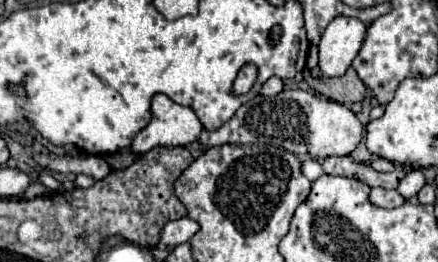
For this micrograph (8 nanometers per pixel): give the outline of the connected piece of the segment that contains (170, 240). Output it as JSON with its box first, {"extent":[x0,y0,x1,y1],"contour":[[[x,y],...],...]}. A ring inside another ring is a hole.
{"extent":[162,218,198,246],"contour":[[[180,218],[180,220],[172,220],[164,226],[162,230],[162,244],[164,246],[178,246],[178,244],[186,244],[192,240],[192,236],[198,232],[198,222],[190,220],[190,218]]]}

